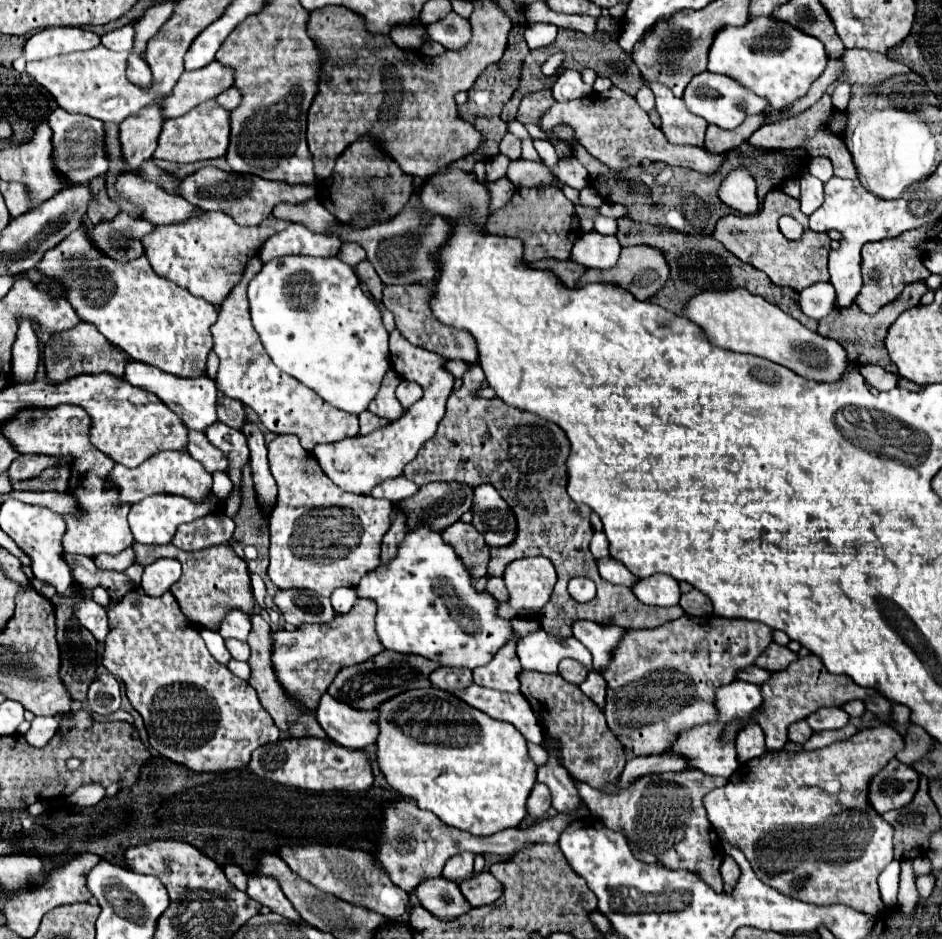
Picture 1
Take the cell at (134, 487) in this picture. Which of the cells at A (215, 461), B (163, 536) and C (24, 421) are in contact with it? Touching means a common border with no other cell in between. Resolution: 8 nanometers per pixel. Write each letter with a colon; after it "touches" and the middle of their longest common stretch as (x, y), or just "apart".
A: touches (199, 462)
B: touches (172, 494)
C: touches (117, 498)

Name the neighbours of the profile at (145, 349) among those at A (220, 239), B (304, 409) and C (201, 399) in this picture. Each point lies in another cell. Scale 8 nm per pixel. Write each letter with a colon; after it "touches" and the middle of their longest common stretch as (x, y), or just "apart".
A: touches (178, 285)
B: touches (211, 327)
C: touches (165, 372)

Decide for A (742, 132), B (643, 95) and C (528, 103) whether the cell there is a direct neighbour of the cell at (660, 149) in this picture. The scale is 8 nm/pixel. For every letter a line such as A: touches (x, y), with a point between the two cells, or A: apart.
A: touches (714, 152)
B: touches (639, 105)
C: touches (543, 112)

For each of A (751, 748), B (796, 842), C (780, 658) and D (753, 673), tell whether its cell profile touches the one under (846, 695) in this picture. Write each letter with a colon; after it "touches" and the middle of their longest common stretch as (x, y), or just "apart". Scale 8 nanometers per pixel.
A: touches (763, 734)
B: touches (774, 750)
C: touches (785, 667)
D: touches (766, 680)

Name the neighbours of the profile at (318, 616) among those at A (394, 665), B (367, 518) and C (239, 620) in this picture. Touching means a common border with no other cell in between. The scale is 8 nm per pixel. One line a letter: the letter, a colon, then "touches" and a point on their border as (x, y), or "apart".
A: apart
B: touches (307, 589)
C: apart

